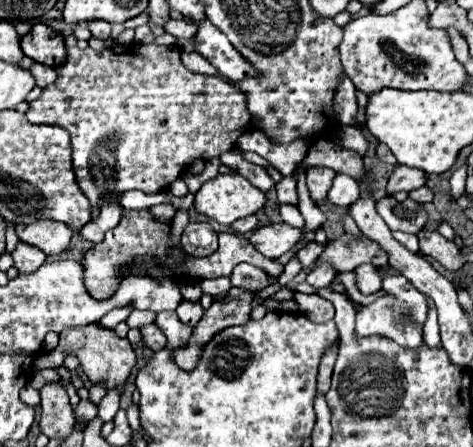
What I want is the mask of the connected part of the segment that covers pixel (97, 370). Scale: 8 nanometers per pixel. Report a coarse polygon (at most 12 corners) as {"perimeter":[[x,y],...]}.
{"perimeter":[[100,324],[64,330],[34,360],[58,368],[68,354],[92,384],[124,392],[136,354]]}

